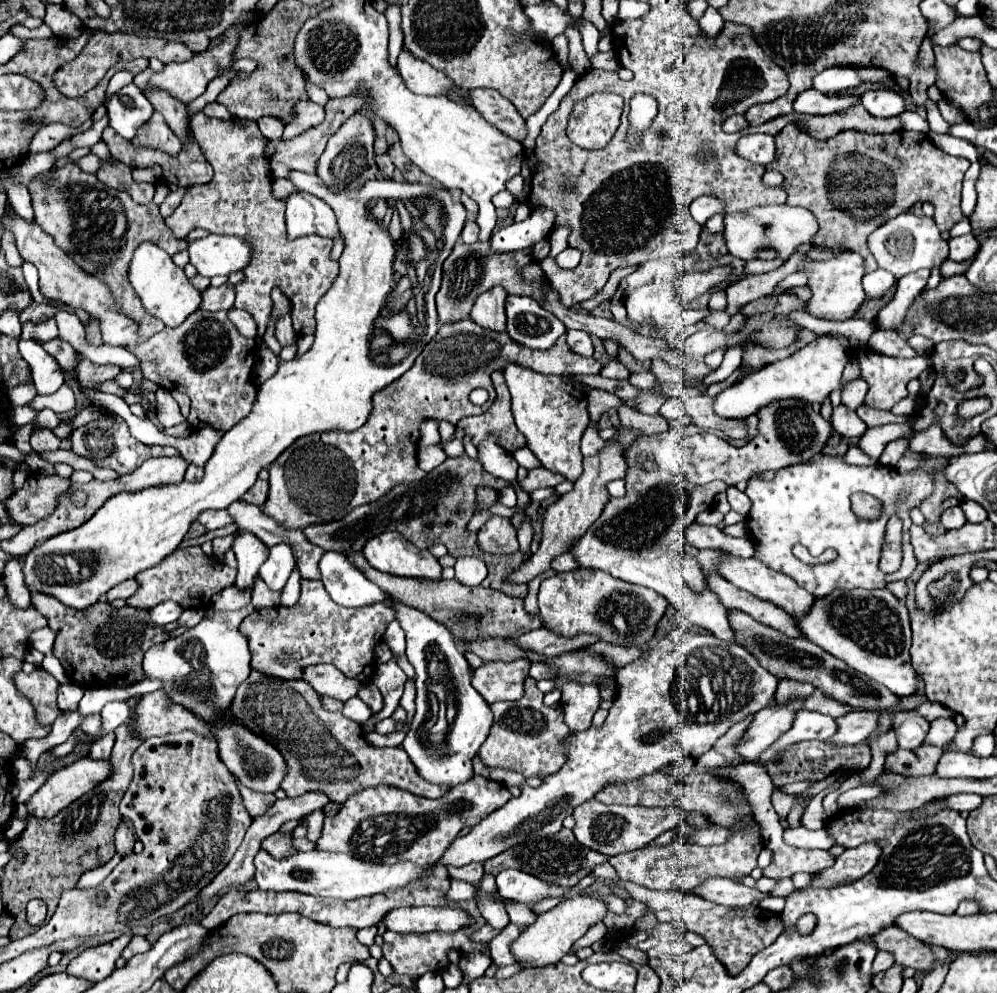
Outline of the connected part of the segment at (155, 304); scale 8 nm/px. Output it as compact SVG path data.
M142 242L136 248L128 268L128 280L136 290L138 298L142 300L142 306L146 308L146 312L156 316L170 328L180 326L200 304L200 292L190 284L184 270L178 268L172 262L172 258L152 242Z

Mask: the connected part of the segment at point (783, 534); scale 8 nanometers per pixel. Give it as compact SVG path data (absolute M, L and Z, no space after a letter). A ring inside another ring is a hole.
M822 456L822 460L814 462L814 464L798 464L798 466L790 466L790 468L782 468L778 470L776 478L770 482L758 480L756 476L750 478L750 484L746 488L746 496L752 500L752 514L748 516L748 528L750 528L750 538L754 540L754 548L756 548L756 558L762 560L768 568L782 572L790 578L794 578L802 588L806 588L812 596L826 596L830 594L834 588L884 588L888 582L892 580L906 580L914 568L916 568L916 560L914 560L914 550L910 544L910 516L908 510L912 506L920 506L920 502L930 494L932 490L932 480L926 472L918 470L918 472L910 472L910 474L900 474L896 468L890 466L850 466L844 464L842 460L834 458L834 456ZM854 492L866 492L876 496L878 500L884 502L884 510L882 516L878 520L858 520L854 516L854 512L850 510L850 496ZM890 516L898 516L904 524L904 536L902 536L902 550L904 550L904 560L898 572L894 574L884 574L878 568L878 560L880 560L880 548L882 548L882 540L884 540L884 528ZM796 544L806 546L808 550L812 550L812 554L820 554L826 548L834 548L838 552L838 558L834 562L828 564L818 564L818 566L808 566L804 562L800 562L794 554L792 548Z

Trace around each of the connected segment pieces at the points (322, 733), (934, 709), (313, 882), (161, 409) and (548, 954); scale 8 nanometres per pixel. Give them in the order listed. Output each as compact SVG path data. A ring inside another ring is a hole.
M252 670L236 692L232 712L232 718L260 736L266 736L286 756L290 772L282 782L282 790L290 798L304 792L326 792L330 800L346 802L362 788L376 788L380 784L426 798L438 798L448 792L448 788L426 784L414 772L414 764L410 764L410 758L400 746L368 746L362 730L352 720L346 720L342 714L326 712L320 706L316 690L306 680L270 680Z
M926 700L924 704L920 704L918 708L910 710L910 712L916 712L916 714L920 714L920 716L932 716L932 720L934 720L934 718L938 718L938 716L948 716L948 718L952 718L952 716L954 716L954 710L946 708L944 704L928 702L928 700Z
M262 848L258 850L254 864L256 864L254 880L258 882L260 890L274 890L274 892L296 890L296 892L314 894L314 896L330 896L330 898L338 898L338 900L354 900L354 898L402 888L408 882L418 880L418 876L422 876L422 872L432 868L432 866L414 868L414 864L374 866L374 864L366 864L362 860L354 860L352 856L346 856L346 854L334 854L334 852L324 852L324 850L296 852L292 856L278 860Z
M164 388L156 390L156 418L160 426L174 426L174 424L184 422L184 416L180 414L176 400Z
M588 894L568 898L568 900L560 902L556 908L552 908L548 912L542 912L536 918L536 922L528 930L524 930L520 934L520 938L512 944L512 952L514 952L516 960L526 960L534 968L556 964L556 962L560 962L560 958L564 954L570 952L572 944L578 938L582 938L594 924L598 924L606 914L608 914L608 904L604 900L592 898Z

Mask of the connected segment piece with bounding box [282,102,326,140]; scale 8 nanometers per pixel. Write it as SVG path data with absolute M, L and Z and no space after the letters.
M298 102L296 104L296 118L284 128L282 140L288 140L288 138L298 136L304 130L308 130L310 126L318 126L324 118L326 118L324 108L316 106L314 102Z

